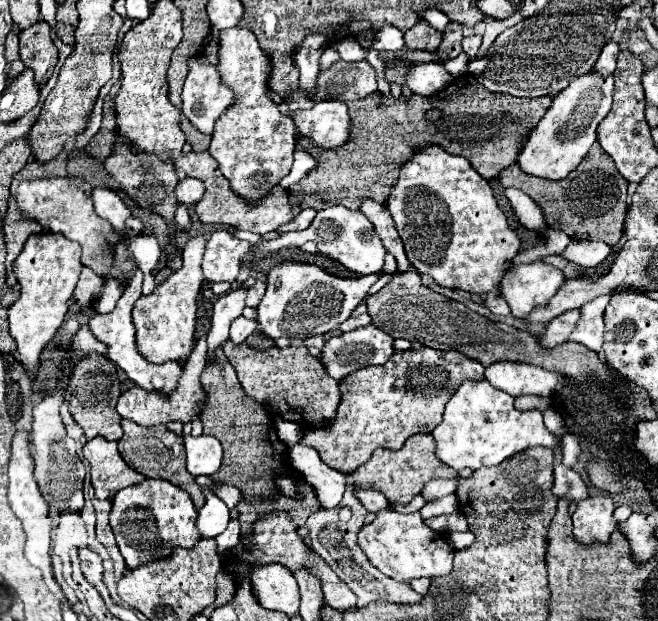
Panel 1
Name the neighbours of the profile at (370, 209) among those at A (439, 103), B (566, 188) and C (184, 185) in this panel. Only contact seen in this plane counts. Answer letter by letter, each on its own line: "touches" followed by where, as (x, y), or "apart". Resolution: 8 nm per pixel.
A: touches (373, 199)
B: apart
C: apart

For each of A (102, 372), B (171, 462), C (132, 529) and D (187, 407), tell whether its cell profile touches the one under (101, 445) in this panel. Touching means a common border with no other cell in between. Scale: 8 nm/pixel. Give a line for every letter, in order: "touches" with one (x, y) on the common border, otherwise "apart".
A: touches (102, 437)
B: touches (127, 463)
C: touches (126, 487)
D: apart

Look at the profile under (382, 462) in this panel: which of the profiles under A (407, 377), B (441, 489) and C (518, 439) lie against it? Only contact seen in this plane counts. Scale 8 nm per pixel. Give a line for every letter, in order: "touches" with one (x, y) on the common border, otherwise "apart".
A: touches (389, 449)
B: touches (435, 478)
C: touches (439, 459)

